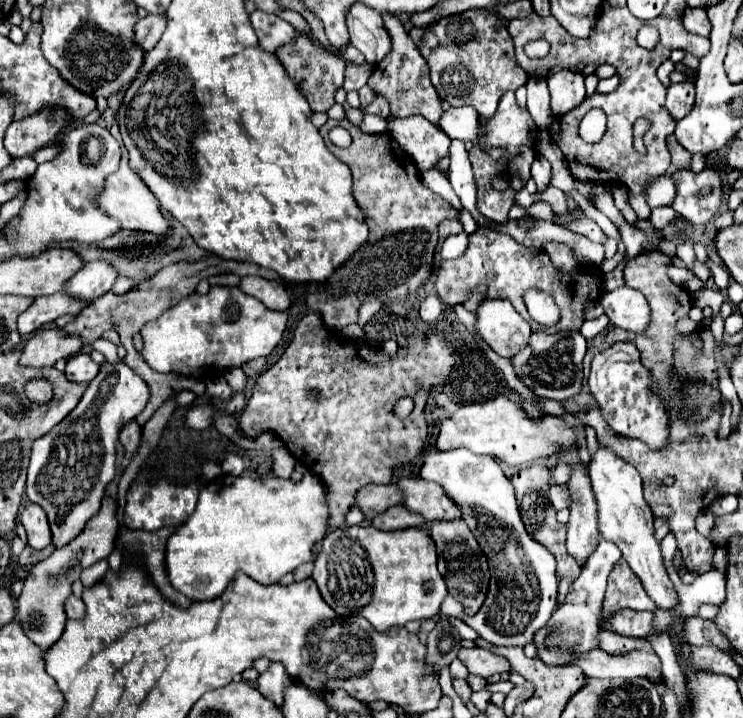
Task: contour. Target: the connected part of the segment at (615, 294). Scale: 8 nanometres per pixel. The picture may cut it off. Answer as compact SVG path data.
M628 286L602 292L598 300L610 322L628 332L644 332L650 324L650 306L642 292Z

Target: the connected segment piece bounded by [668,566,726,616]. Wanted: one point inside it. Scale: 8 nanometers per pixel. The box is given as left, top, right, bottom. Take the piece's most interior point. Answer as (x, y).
(710, 588)

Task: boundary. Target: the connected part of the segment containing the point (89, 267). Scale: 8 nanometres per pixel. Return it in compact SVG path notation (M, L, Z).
M94 260L94 262L88 262L74 278L70 278L64 290L68 294L74 294L80 300L92 302L104 296L106 292L110 292L116 278L118 278L118 272L110 262Z

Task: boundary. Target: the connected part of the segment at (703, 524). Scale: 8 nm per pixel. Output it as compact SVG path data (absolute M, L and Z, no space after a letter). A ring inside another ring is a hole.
M702 510L698 516L696 516L696 530L702 534L702 536L708 536L710 534L710 528L714 528L714 514L710 510Z

